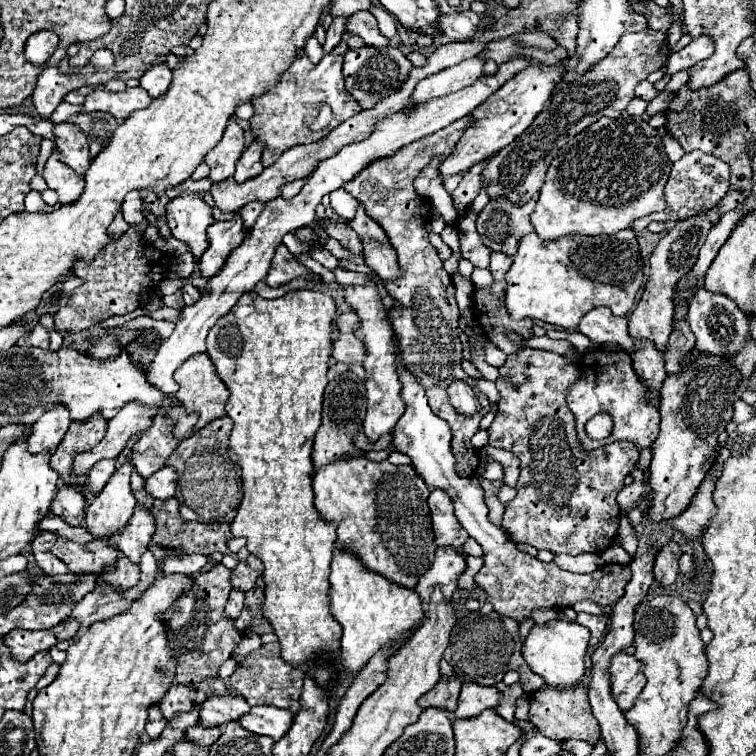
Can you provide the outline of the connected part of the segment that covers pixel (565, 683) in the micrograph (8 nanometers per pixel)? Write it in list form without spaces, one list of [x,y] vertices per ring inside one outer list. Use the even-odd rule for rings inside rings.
[[[551,620],[545,626],[533,626],[523,642],[523,658],[529,668],[539,674],[551,688],[577,686],[585,676],[585,656],[587,656],[589,630],[577,622]]]

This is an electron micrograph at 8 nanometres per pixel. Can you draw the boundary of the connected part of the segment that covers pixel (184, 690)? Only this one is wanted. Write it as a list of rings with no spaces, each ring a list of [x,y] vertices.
[[[173,684],[167,694],[163,696],[159,708],[167,720],[173,718],[175,712],[187,712],[191,706],[195,706],[195,688],[185,686],[185,684]]]

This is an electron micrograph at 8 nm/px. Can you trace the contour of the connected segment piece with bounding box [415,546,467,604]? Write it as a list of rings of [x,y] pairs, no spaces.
[[[453,546],[437,548],[435,562],[427,570],[427,574],[423,574],[423,578],[419,578],[419,584],[415,588],[417,594],[421,596],[423,604],[427,604],[427,598],[431,596],[431,590],[435,584],[441,584],[443,594],[449,600],[449,596],[453,596],[453,592],[457,590],[457,580],[465,572],[465,568],[467,568],[467,564],[465,564],[463,554],[457,554],[457,550]]]

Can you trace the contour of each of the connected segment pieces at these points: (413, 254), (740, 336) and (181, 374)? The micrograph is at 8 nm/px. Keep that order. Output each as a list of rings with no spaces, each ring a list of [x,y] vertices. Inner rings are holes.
[[[471,114],[465,116],[465,118],[459,118],[459,120],[455,120],[453,124],[449,124],[447,128],[443,128],[439,132],[435,132],[431,136],[425,136],[421,140],[415,140],[415,142],[411,142],[411,146],[399,148],[393,156],[377,158],[375,162],[365,166],[353,180],[343,184],[343,188],[365,206],[367,214],[387,230],[387,236],[391,238],[391,246],[397,252],[403,276],[399,280],[385,282],[387,292],[395,300],[399,300],[401,306],[403,306],[403,312],[399,308],[391,310],[393,330],[399,338],[399,348],[401,348],[401,356],[405,360],[405,366],[425,386],[425,392],[427,392],[429,406],[431,406],[433,414],[443,418],[449,424],[451,432],[453,432],[451,452],[457,460],[455,470],[457,470],[459,476],[473,476],[475,468],[479,464],[477,452],[475,452],[475,448],[471,446],[469,440],[479,430],[479,420],[489,412],[489,398],[485,394],[481,394],[479,390],[473,390],[475,396],[479,398],[481,406],[483,406],[473,416],[461,416],[449,406],[445,388],[449,386],[451,380],[465,380],[471,386],[475,386],[475,384],[473,384],[473,378],[467,376],[461,368],[463,344],[457,336],[459,310],[457,310],[457,302],[455,302],[453,280],[443,270],[443,260],[439,258],[439,252],[427,240],[427,228],[425,226],[427,226],[429,220],[425,216],[421,216],[421,204],[429,206],[429,200],[427,198],[421,200],[421,196],[413,188],[413,182],[419,176],[419,172],[433,158],[439,158],[443,162],[451,154],[451,150],[455,148],[461,134],[473,122],[475,122],[475,118],[471,118]]]
[[[697,288],[693,298],[689,300],[689,314],[687,314],[687,322],[697,338],[695,348],[703,354],[719,354],[719,356],[735,356],[737,350],[741,348],[741,344],[745,342],[747,334],[749,334],[749,324],[747,324],[747,314],[735,306],[735,302],[731,298],[727,298],[725,294],[719,292],[711,292],[707,288]]]
[[[207,354],[191,356],[175,370],[173,378],[179,384],[175,398],[183,402],[187,410],[199,412],[199,428],[211,422],[211,418],[225,416],[229,390],[215,374],[215,366]]]

